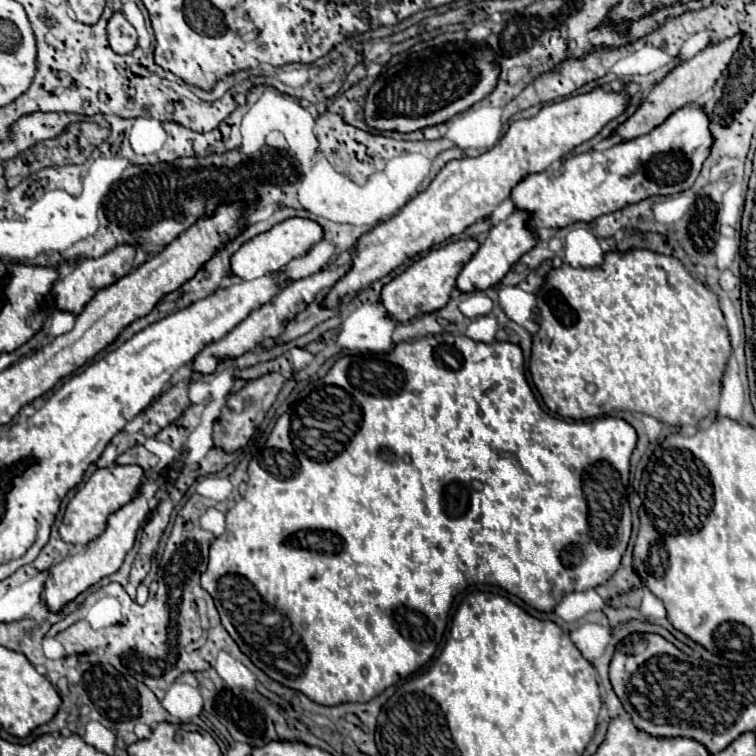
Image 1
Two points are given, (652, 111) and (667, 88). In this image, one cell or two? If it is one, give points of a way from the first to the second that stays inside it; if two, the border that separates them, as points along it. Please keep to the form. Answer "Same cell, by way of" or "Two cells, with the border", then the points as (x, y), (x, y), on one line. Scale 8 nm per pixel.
Same cell, by way of (653, 111)

